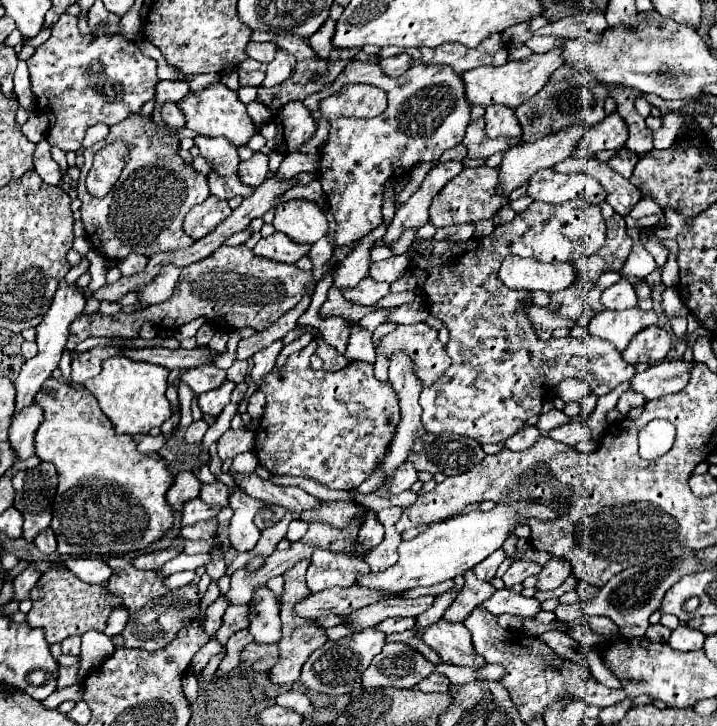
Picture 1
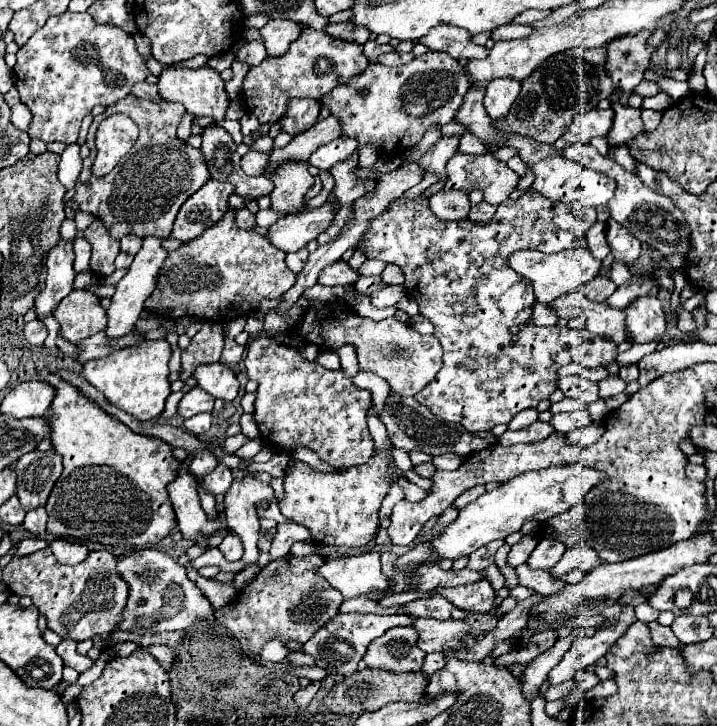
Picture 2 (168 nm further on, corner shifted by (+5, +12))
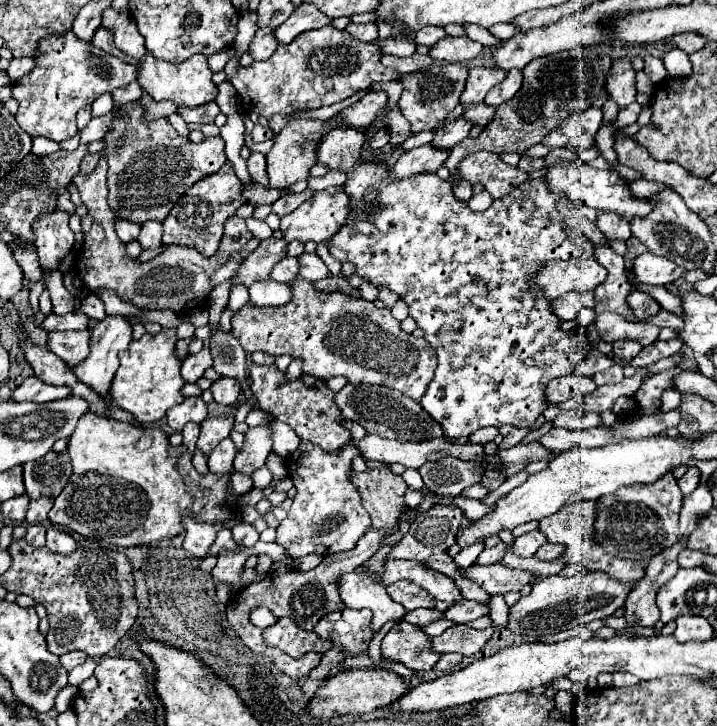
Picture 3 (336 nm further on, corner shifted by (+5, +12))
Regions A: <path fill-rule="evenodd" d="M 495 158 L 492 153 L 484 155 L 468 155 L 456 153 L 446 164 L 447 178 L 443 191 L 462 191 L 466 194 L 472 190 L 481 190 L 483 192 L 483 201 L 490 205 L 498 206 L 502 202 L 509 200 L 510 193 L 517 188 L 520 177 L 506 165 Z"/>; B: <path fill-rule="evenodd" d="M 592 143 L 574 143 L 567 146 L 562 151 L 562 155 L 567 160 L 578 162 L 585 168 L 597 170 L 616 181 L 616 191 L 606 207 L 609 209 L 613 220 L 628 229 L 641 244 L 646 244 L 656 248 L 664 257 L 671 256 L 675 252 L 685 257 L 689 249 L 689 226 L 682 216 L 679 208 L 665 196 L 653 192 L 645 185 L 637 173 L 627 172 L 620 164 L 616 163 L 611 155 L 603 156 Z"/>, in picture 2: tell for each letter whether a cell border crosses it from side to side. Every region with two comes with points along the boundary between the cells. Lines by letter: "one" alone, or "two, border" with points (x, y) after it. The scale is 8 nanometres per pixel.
A: one
B: one

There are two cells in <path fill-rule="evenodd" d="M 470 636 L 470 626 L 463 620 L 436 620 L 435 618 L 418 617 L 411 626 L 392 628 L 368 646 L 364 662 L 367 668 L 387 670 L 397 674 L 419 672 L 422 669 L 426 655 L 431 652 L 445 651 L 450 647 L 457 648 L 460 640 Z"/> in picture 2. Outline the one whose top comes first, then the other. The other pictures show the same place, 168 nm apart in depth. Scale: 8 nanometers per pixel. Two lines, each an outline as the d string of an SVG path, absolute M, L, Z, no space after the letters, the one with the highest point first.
M418 617L411 625L419 636L418 648L426 655L431 652L445 651L450 647L457 648L460 640L470 636L470 626L467 626L463 620Z
M412 625L387 631L368 646L363 658L367 668L397 674L421 671L426 654L418 648L418 637Z

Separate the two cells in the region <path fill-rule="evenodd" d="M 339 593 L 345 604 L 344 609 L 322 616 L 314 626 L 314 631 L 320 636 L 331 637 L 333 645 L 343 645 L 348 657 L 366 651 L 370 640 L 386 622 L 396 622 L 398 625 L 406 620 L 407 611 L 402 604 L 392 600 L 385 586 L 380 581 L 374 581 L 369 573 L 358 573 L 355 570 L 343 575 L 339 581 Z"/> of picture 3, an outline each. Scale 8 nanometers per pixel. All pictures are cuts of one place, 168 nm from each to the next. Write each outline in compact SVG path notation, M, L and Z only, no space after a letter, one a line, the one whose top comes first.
M356 570L343 575L339 581L339 593L345 607L354 610L368 609L373 612L370 624L372 633L380 632L386 622L405 621L407 611L402 604L392 600L380 581L374 581L369 573Z
M344 607L322 616L314 626L314 631L320 636L331 637L333 645L343 645L350 657L367 650L375 635L370 629L372 618L373 612L368 609L354 610Z

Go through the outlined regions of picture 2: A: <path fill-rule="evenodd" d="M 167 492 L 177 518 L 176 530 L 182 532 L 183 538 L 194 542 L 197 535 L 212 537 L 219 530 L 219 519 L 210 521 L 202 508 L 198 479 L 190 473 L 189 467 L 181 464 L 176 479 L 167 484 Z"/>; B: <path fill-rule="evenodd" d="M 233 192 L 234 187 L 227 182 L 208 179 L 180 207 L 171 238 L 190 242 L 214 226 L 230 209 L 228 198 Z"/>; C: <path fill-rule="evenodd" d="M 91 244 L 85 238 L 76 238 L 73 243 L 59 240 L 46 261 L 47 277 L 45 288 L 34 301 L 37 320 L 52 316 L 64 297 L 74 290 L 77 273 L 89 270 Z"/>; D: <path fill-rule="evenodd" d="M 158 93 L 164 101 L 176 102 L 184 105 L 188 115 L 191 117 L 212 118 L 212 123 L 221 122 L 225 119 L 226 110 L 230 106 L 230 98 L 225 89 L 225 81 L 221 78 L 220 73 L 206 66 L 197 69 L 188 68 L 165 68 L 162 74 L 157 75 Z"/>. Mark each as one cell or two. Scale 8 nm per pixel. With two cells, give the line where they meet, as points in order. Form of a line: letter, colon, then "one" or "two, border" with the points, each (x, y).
A: one
B: one
C: two, border (73, 243), (72, 266), (77, 272)
D: one

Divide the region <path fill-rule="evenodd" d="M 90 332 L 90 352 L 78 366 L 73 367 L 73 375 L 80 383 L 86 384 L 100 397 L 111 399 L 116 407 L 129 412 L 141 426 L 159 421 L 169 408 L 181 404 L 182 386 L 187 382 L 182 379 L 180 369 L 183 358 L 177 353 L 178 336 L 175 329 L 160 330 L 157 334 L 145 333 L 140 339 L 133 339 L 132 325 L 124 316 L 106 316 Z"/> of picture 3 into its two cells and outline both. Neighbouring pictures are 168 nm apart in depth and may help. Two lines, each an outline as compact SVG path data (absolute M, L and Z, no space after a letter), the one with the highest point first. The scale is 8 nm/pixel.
M106 316L90 332L90 352L78 366L73 367L73 375L80 383L86 384L100 397L111 399L111 386L119 367L119 353L128 349L133 340L132 325L124 316Z
M162 328L157 334L145 333L140 339L133 339L130 341L128 349L119 353L119 367L111 386L111 401L117 408L134 416L141 426L159 421L167 414L169 408L181 404L185 400L182 396L182 386L187 382L180 376L183 358L177 353L178 340L175 329Z

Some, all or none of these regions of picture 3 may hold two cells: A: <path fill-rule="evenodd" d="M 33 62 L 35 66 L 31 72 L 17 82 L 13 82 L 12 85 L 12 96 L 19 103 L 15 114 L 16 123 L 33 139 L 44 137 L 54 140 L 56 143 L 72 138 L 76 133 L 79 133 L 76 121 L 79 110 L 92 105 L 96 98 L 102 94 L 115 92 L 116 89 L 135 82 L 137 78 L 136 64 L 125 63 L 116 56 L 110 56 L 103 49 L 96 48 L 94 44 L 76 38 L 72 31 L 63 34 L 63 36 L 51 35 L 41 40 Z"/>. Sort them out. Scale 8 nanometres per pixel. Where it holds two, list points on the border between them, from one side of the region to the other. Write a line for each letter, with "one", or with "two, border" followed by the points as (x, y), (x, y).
A: one

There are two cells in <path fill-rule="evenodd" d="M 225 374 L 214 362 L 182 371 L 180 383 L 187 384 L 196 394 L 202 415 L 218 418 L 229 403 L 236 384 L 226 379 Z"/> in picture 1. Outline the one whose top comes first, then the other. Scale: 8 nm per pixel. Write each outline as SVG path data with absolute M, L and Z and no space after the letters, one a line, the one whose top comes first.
M215 363L203 364L197 368L182 371L180 383L185 383L199 397L205 392L216 390L226 381L226 371L215 366Z
M226 379L220 388L210 390L196 397L202 415L207 414L207 416L218 418L222 410L225 409L225 405L229 403L235 386L235 383Z

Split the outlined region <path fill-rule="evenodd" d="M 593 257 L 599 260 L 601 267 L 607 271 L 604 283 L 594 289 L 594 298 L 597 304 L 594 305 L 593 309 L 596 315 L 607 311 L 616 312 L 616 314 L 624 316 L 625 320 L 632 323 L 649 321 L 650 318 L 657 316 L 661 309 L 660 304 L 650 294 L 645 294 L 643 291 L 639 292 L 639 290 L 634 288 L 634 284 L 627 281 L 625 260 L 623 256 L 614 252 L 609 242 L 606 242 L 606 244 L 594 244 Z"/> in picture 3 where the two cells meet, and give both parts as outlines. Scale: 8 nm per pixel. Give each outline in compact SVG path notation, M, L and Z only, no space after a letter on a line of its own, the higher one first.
M610 243L594 244L593 257L599 260L601 267L607 271L606 280L602 285L594 289L594 312L616 312L620 316L624 316L625 320L632 323L641 322L639 318L634 316L632 309L628 307L627 296L634 289L634 284L627 281L625 275L625 260L620 254L616 254Z
M635 288L628 294L627 303L634 316L641 321L649 321L650 318L657 316L661 309L660 304L650 294L639 292Z

